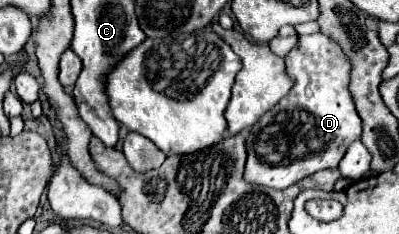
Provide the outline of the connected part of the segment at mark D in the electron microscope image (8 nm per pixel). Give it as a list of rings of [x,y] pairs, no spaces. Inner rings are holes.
[[[323,33],[303,35],[303,37],[299,37],[299,43],[287,53],[285,65],[287,65],[287,73],[295,79],[293,89],[289,91],[289,95],[285,95],[273,109],[269,109],[269,111],[251,127],[251,135],[247,137],[247,167],[245,167],[245,179],[247,179],[247,183],[271,187],[271,189],[287,189],[289,185],[301,181],[301,179],[307,177],[307,175],[313,175],[315,171],[321,171],[321,169],[335,169],[335,167],[339,165],[339,161],[343,159],[343,155],[347,153],[347,147],[349,147],[355,139],[361,139],[361,133],[363,133],[363,121],[359,119],[359,113],[355,111],[355,103],[353,103],[351,91],[349,91],[351,59],[347,59],[347,55],[345,55],[345,51],[339,47],[339,43],[335,43],[331,37],[327,37],[327,35],[323,35]]]

